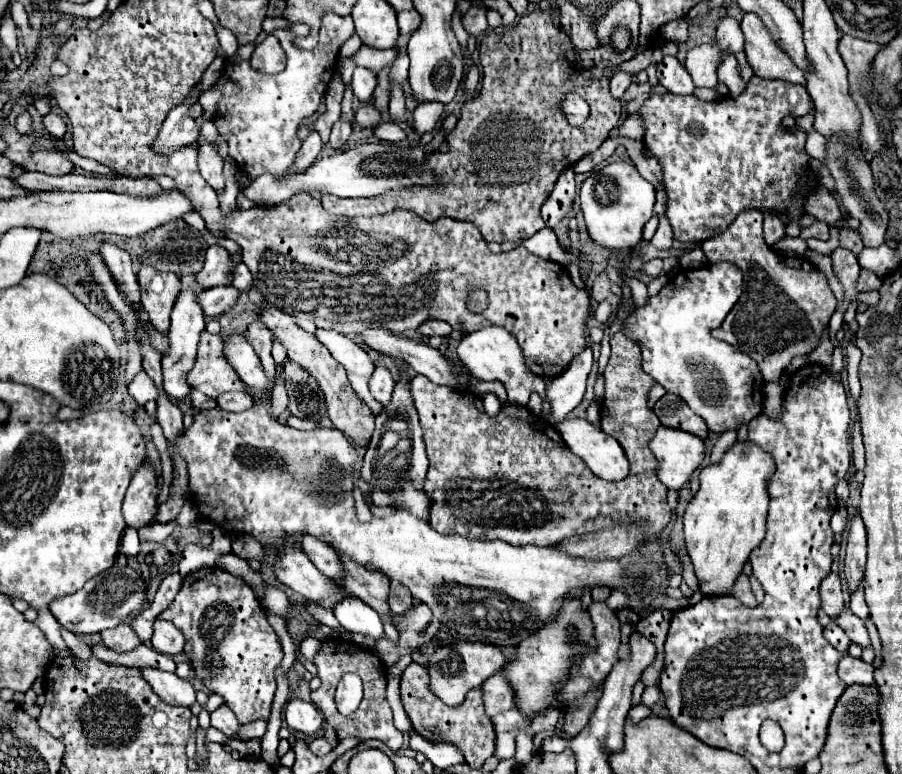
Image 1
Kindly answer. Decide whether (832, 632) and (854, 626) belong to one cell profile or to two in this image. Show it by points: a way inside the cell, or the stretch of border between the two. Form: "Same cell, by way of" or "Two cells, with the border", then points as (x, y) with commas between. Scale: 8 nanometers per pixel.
Two cells, with the border (835, 621), (846, 632), (846, 635), (848, 635), (849, 640), (851, 642)

